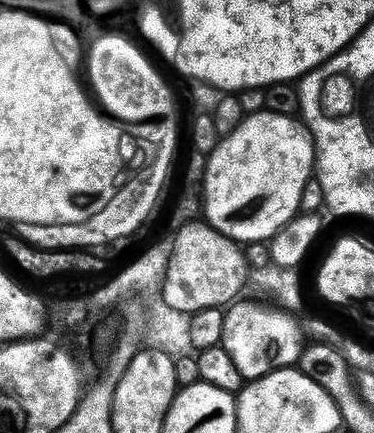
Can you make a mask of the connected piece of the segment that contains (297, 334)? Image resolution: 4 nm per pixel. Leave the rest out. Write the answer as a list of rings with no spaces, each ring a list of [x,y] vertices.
[[[242,300],[234,304],[232,308],[224,314],[224,340],[223,348],[229,353],[234,366],[241,372],[242,378],[246,382],[257,381],[260,377],[271,375],[280,369],[292,369],[300,362],[307,348],[307,337],[303,332],[303,325],[296,321],[294,314],[289,311],[282,311],[280,308],[268,309],[265,305],[252,305],[251,302]]]

